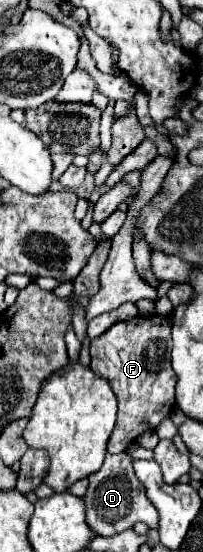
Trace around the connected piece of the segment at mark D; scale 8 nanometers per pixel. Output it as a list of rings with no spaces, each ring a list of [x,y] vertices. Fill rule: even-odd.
[[[106,454],[106,460],[102,468],[92,474],[88,492],[84,496],[86,502],[86,518],[90,528],[98,536],[114,536],[128,528],[132,528],[136,522],[146,522],[148,528],[158,528],[158,514],[156,508],[148,502],[148,496],[144,494],[144,486],[140,486],[140,480],[136,480],[136,474],[132,470],[132,458],[122,454]]]

